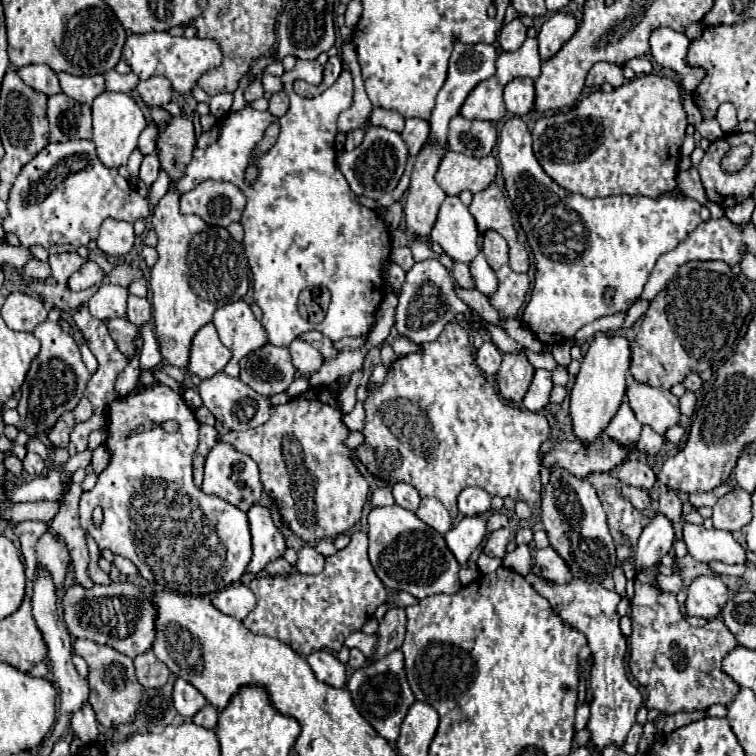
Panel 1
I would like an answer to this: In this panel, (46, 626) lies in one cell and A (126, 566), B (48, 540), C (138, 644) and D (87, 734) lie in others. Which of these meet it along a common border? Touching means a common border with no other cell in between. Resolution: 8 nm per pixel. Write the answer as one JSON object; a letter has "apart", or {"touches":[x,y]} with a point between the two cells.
{"A":"apart","B":{"touches":[51,576]},"C":{"touches":[67,629]},"D":{"touches":[79,708]}}

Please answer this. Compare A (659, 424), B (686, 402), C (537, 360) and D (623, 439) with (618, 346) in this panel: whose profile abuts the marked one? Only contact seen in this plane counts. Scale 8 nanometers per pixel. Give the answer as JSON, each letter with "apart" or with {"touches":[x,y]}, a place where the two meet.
{"A":{"touches":[626,388]},"B":"apart","C":"apart","D":{"touches":[614,415]}}

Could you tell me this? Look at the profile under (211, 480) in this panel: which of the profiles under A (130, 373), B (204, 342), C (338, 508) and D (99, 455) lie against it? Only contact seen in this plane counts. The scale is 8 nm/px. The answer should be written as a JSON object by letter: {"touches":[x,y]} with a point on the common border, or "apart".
{"A":"apart","B":"apart","C":{"touches":[249,457]},"D":"apart"}

